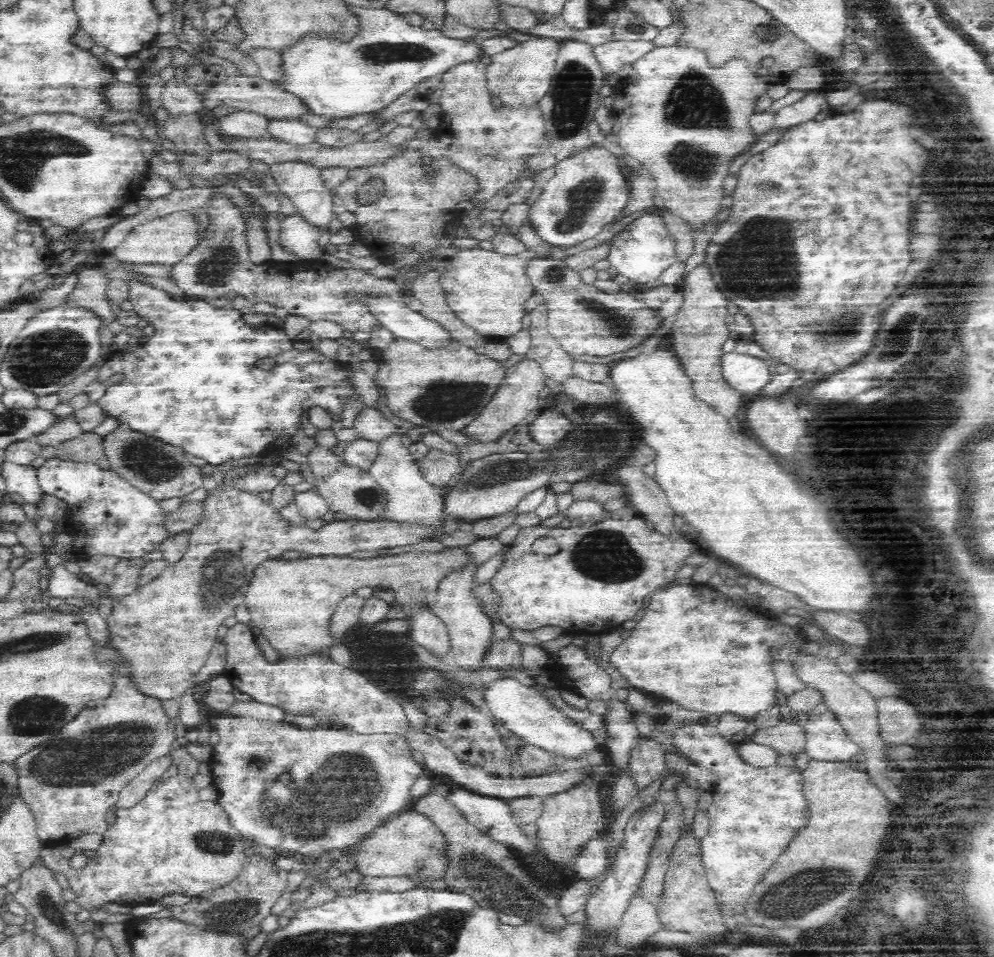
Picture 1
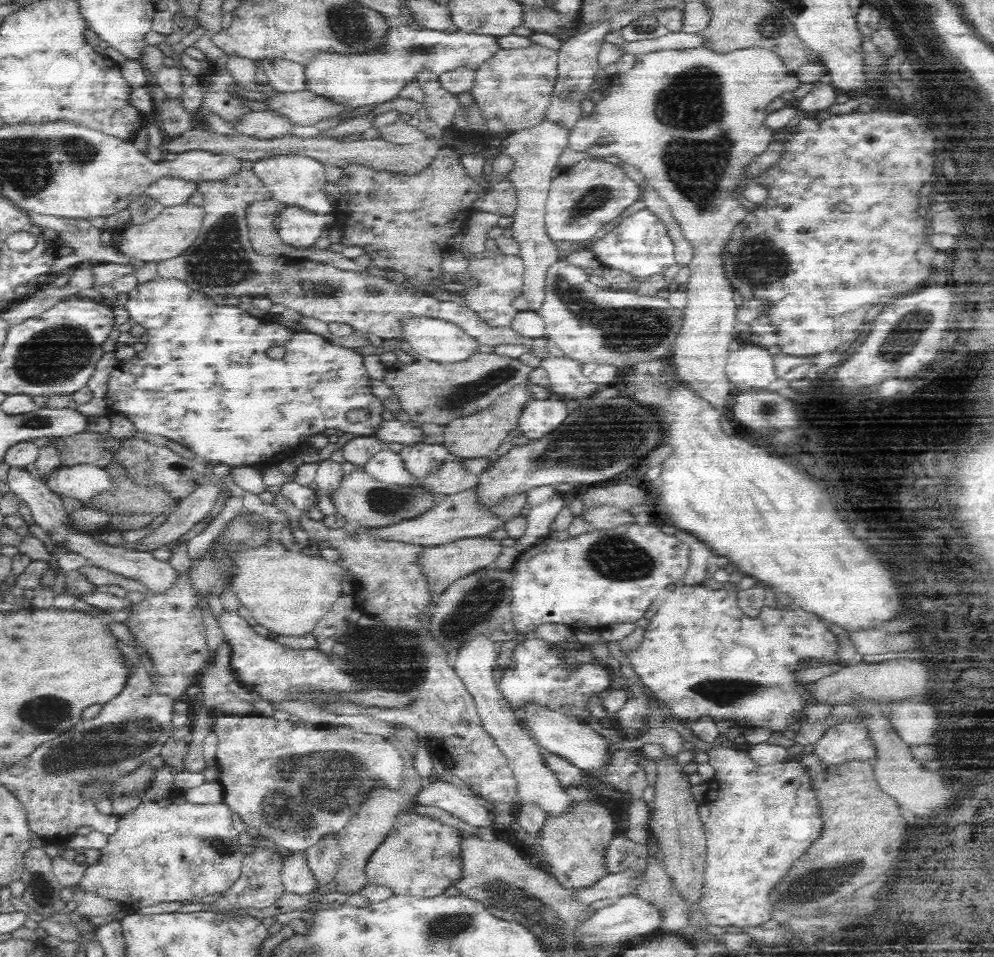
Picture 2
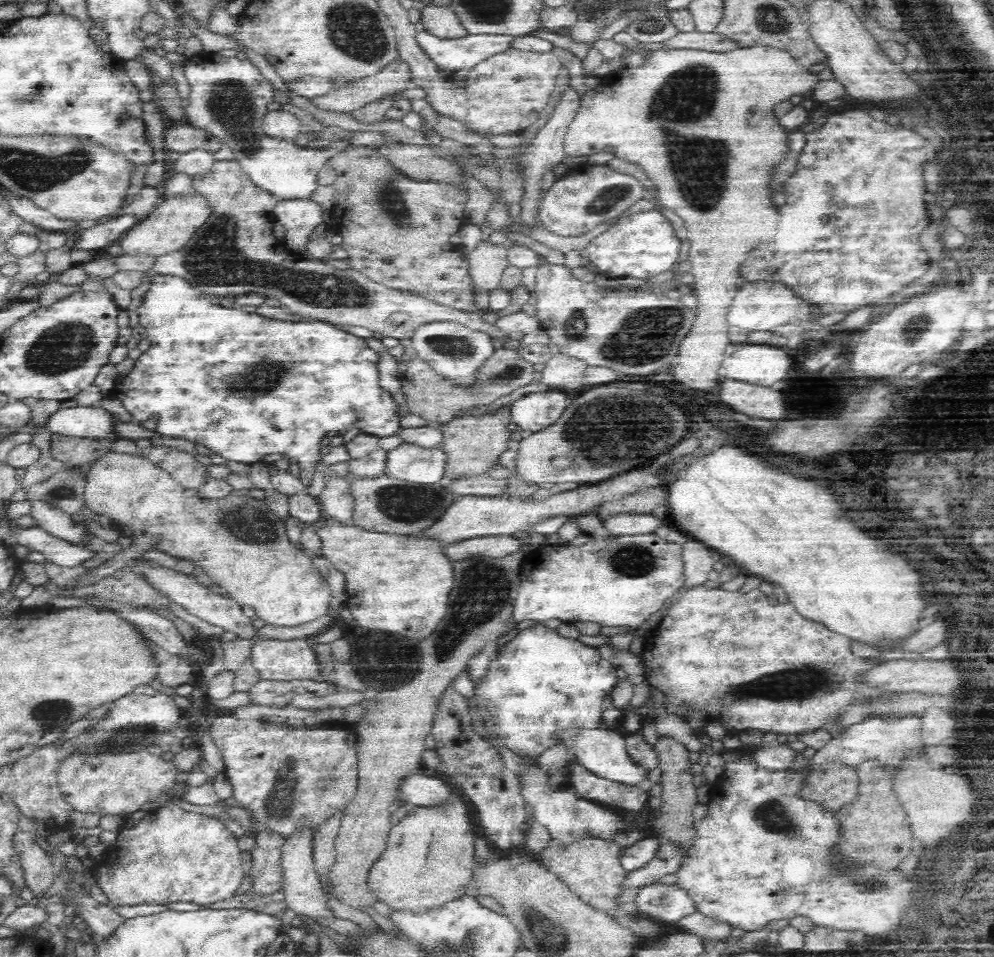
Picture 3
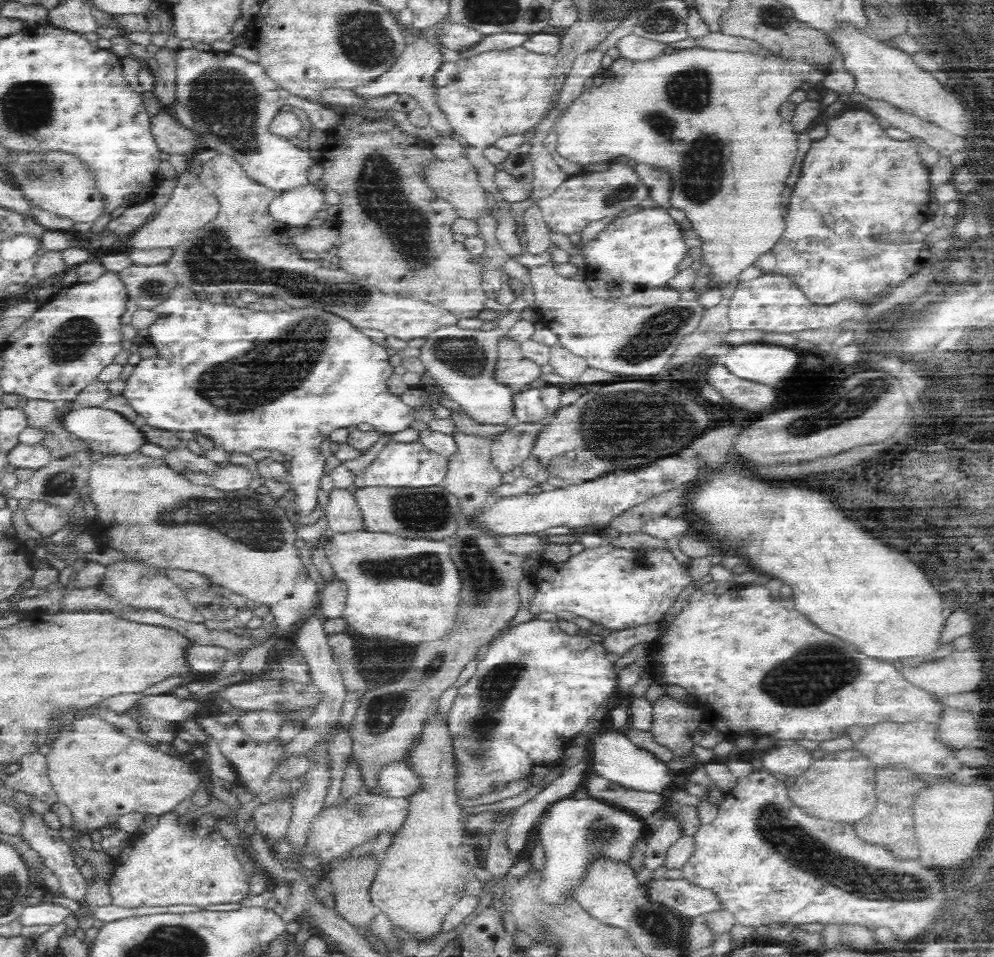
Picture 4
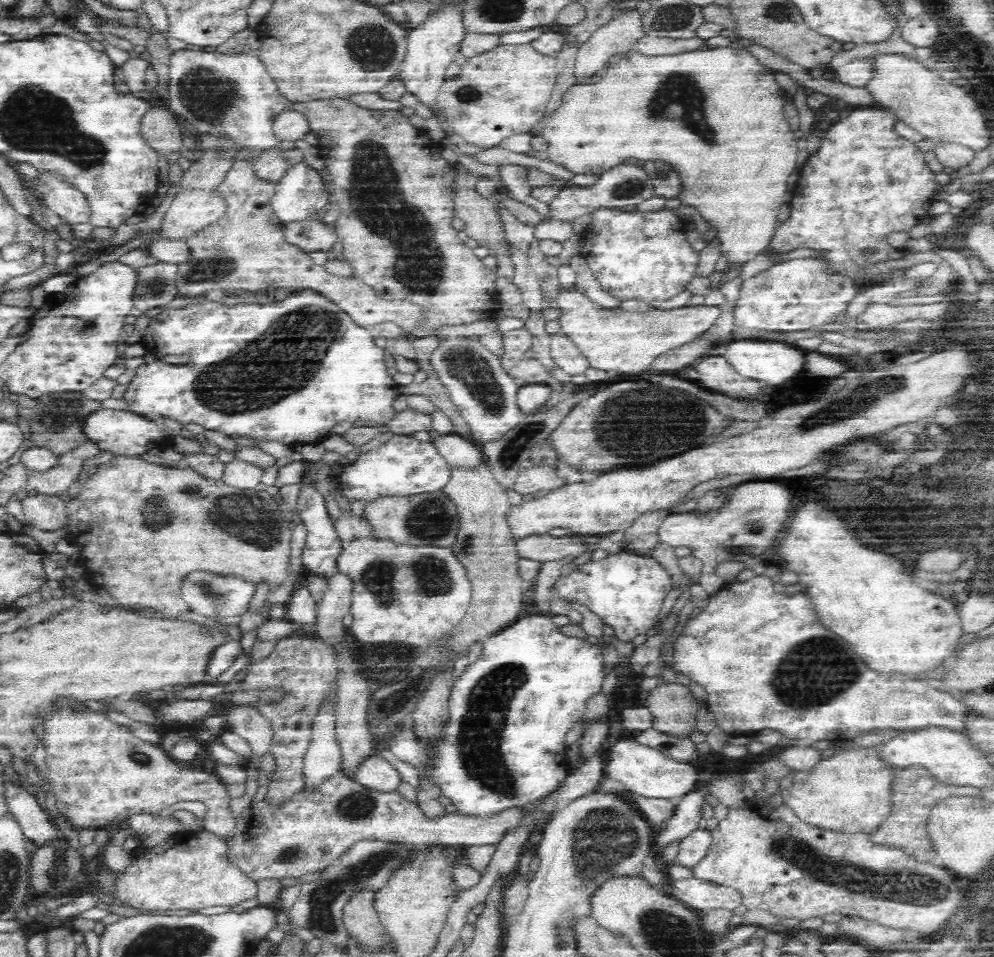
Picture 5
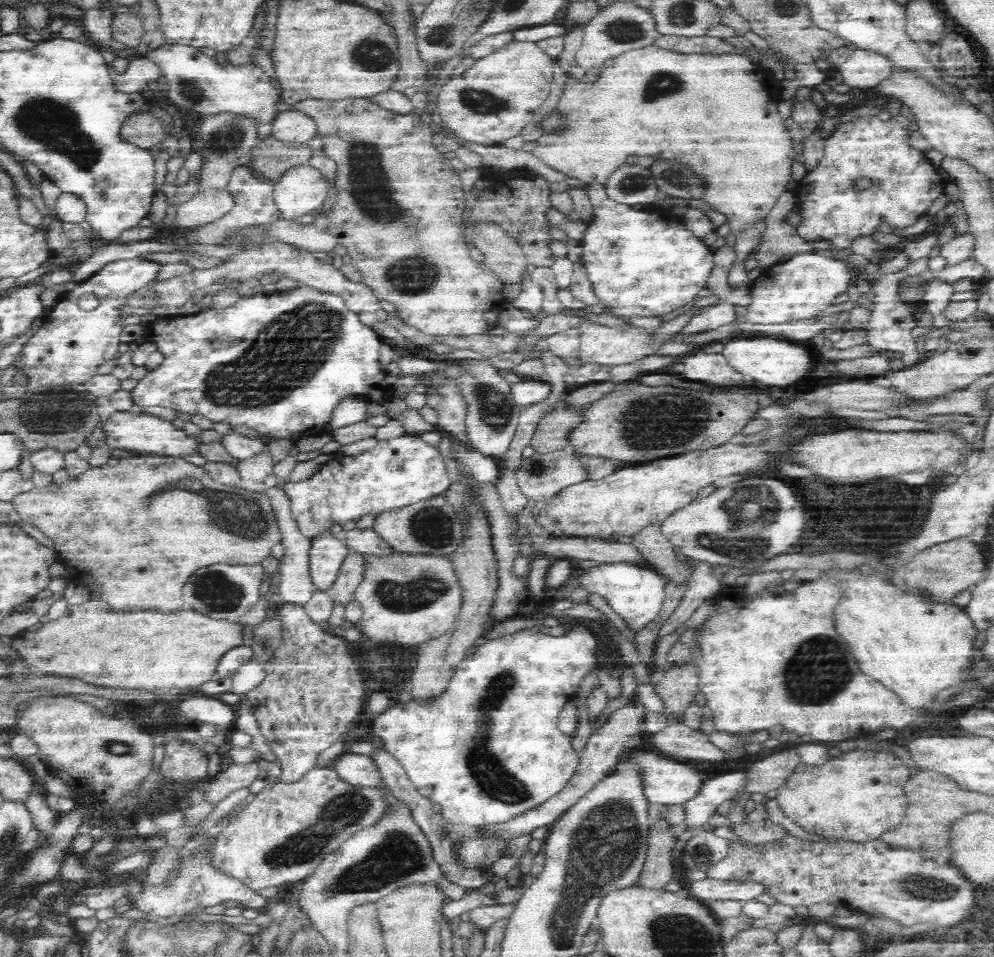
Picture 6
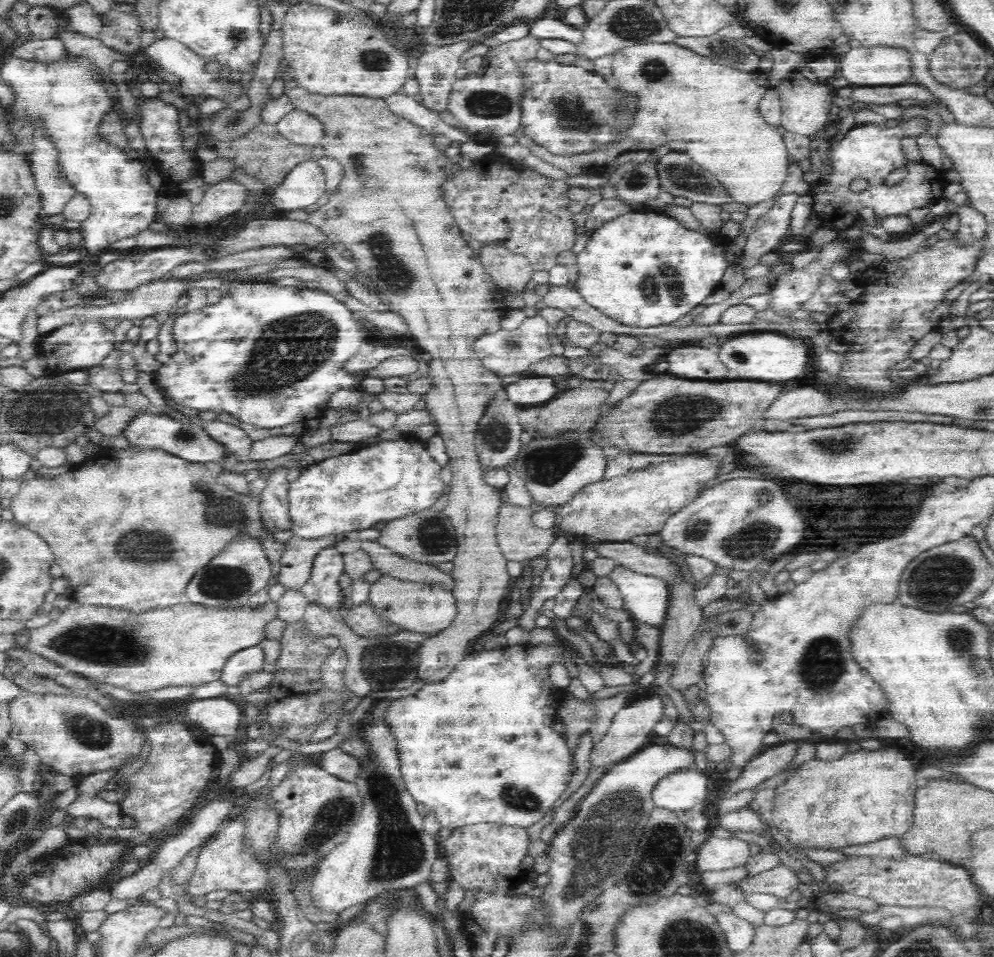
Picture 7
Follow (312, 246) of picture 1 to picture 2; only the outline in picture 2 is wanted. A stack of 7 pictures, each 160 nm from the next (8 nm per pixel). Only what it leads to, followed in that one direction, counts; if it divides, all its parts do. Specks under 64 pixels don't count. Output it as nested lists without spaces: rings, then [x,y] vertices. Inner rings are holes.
[[[295,206],[285,207],[280,211],[280,226],[277,233],[289,247],[308,250],[316,244],[316,238],[324,236],[326,226],[333,226],[334,213],[312,214]]]

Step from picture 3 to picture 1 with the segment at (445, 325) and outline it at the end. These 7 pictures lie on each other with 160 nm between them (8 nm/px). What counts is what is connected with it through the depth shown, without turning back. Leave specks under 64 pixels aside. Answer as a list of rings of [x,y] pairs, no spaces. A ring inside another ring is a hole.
[[[370,295],[365,302],[380,326],[390,330],[396,338],[404,338],[424,347],[443,347],[452,342],[448,331],[422,314],[410,310],[398,299],[386,295]]]

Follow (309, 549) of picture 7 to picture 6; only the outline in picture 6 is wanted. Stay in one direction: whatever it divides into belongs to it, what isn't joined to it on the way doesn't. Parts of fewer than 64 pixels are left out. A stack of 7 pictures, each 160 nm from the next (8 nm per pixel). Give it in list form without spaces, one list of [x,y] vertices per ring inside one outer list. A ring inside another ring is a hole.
[[[274,486],[265,491],[271,498],[276,520],[279,522],[280,531],[282,531],[283,556],[280,564],[280,584],[278,594],[282,597],[282,602],[296,606],[304,607],[312,597],[315,591],[314,583],[309,575],[308,549],[311,547],[311,538],[303,536],[297,527],[294,515],[291,511],[289,498],[282,487]]]

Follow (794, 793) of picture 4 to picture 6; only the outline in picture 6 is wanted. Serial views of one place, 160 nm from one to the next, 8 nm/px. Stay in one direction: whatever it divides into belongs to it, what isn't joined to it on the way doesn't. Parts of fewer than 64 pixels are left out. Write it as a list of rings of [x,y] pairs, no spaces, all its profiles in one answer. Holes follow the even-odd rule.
[[[853,750],[850,752],[841,752],[839,754],[832,755],[822,766],[806,766],[800,763],[794,772],[788,776],[786,782],[784,782],[781,788],[778,788],[778,795],[775,800],[778,802],[780,809],[784,812],[784,815],[798,825],[804,830],[804,832],[809,832],[810,834],[818,834],[818,836],[825,836],[828,838],[837,838],[848,840],[852,842],[864,842],[872,840],[872,838],[880,838],[886,830],[892,830],[892,826],[898,826],[898,822],[902,822],[904,818],[905,811],[907,810],[905,792],[902,790],[904,788],[906,780],[908,780],[908,774],[910,770],[904,762],[894,755],[890,750]]]

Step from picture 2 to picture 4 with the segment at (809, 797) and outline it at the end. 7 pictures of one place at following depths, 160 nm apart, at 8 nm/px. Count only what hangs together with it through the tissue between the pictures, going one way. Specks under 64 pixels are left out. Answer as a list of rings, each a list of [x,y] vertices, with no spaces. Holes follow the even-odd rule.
[[[764,768],[761,770],[755,769],[753,774],[747,777],[736,777],[736,786],[732,786],[732,790],[724,793],[724,802],[720,802],[720,806],[717,806],[716,818],[712,818],[710,824],[701,824],[700,828],[696,830],[693,837],[694,851],[687,864],[681,869],[681,878],[700,889],[709,890],[717,898],[720,908],[732,914],[736,923],[742,924],[742,926],[752,926],[752,928],[768,926],[773,922],[797,926],[810,923],[823,925],[860,924],[860,926],[864,926],[872,932],[878,928],[888,928],[896,938],[910,940],[916,934],[920,934],[924,928],[930,926],[934,916],[938,914],[940,906],[944,904],[944,894],[940,892],[940,884],[938,884],[932,870],[922,868],[918,860],[914,860],[914,862],[898,862],[882,846],[862,842],[856,836],[856,832],[852,830],[850,824],[833,822],[832,820],[808,815],[806,811],[792,802],[788,790],[789,780],[775,776]]]

